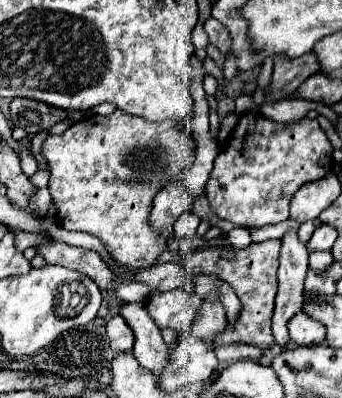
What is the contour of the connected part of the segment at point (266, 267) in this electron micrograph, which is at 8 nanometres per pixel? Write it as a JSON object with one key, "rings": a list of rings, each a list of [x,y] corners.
{"rings":[[[266,240],[260,244],[250,244],[242,250],[226,250],[222,246],[206,246],[202,250],[196,250],[188,254],[182,260],[182,266],[188,270],[188,274],[214,274],[222,280],[226,280],[234,292],[238,294],[242,302],[242,312],[234,328],[226,328],[218,338],[216,346],[220,344],[230,344],[230,342],[244,342],[244,344],[254,344],[258,348],[268,348],[274,344],[272,330],[270,330],[270,320],[272,320],[272,310],[274,310],[274,296],[276,296],[276,272],[278,272],[278,252],[280,252],[280,240]]]}

